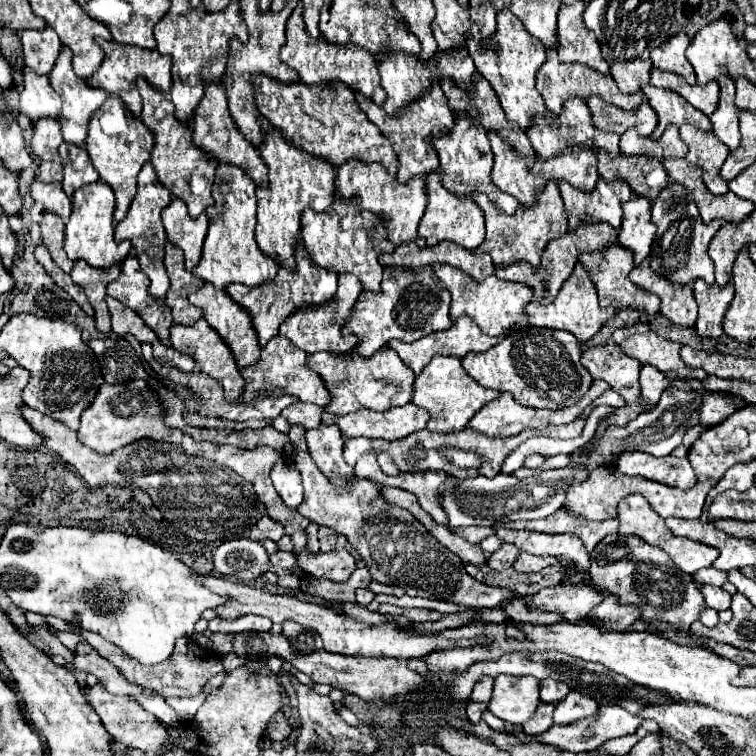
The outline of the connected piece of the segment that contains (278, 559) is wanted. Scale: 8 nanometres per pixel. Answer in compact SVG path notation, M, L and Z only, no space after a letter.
M277 550L275 554L271 554L271 564L279 566L279 568L295 568L297 566L297 558L293 552L281 552Z

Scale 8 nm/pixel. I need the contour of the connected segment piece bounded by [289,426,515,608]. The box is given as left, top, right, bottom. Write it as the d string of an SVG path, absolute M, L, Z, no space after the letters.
M291 426L289 432L289 440L291 444L297 448L297 470L303 476L303 488L305 488L305 498L301 502L301 506L297 508L305 518L309 518L311 522L317 522L321 526L327 526L331 530L335 530L337 534L343 534L347 538L347 542L359 552L361 560L365 562L367 570L371 572L373 580L379 584L391 584L391 586L401 586L409 596L423 596L423 598L431 598L431 600L447 600L447 602L455 602L459 606L465 608L497 608L507 600L513 600L515 594L511 594L509 590L503 588L493 588L487 586L475 578L471 578L465 572L463 562L445 546L441 546L423 526L419 526L419 522L407 512L401 510L397 506L391 506L387 502L383 502L379 490L381 486L377 482L371 480L357 480L351 482L347 488L335 488L317 468L317 464L311 460L311 456L307 456L307 444L305 444L305 428L303 426Z

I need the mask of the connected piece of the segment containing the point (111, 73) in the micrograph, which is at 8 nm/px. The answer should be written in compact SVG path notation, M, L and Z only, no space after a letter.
M97 38L97 44L105 50L105 60L99 66L99 70L87 80L89 86L99 86L111 94L119 94L121 100L125 102L127 110L139 118L141 114L141 96L137 90L137 80L145 78L155 90L159 92L169 92L171 90L171 58L161 56L157 50L145 50L139 46L127 46L127 44L117 44L117 42L107 42L103 38Z

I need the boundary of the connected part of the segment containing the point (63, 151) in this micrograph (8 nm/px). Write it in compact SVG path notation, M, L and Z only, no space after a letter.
M61 144L59 156L63 162L63 190L67 196L73 196L75 190L79 190L85 184L93 184L99 180L99 174L95 172L85 148Z

